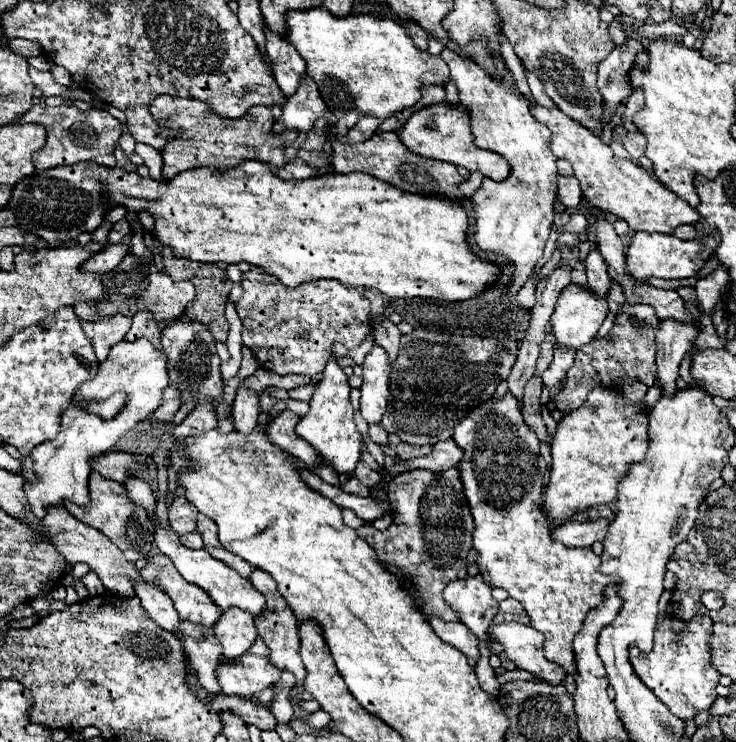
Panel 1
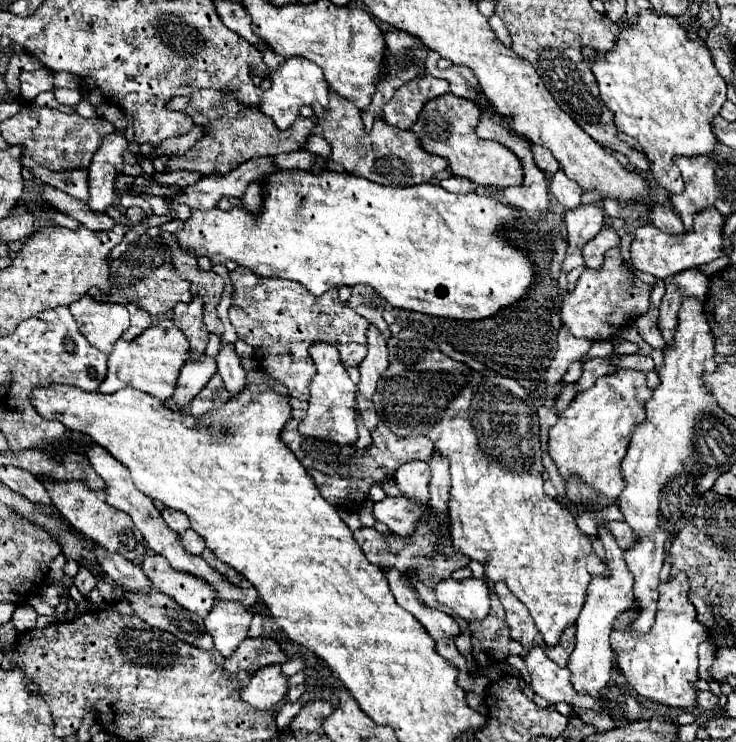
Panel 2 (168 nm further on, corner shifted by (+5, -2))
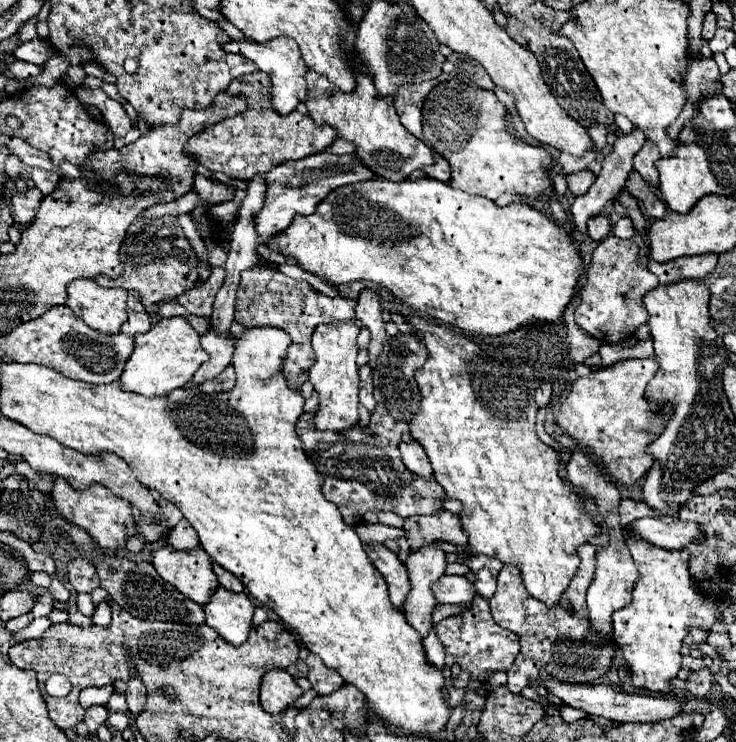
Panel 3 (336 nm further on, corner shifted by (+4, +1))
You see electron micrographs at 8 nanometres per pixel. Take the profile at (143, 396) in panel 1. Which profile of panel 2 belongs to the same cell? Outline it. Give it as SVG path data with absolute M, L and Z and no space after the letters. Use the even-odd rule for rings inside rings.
M170 318L158 320L146 332L142 332L138 338L134 338L130 342L120 338L114 344L114 350L108 360L108 376L102 382L102 386L98 388L98 392L112 394L124 386L132 386L146 394L158 396L160 400L166 402L174 394L180 368L188 360L188 352L190 352L190 344L188 344L186 336L182 334L182 330L176 328L176 324Z

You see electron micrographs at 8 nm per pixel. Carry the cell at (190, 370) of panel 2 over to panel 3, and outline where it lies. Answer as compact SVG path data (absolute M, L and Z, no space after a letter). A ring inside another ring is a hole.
M213 329L201 335L201 345L211 355L211 359L197 369L191 379L193 385L201 385L203 381L217 377L233 359L233 343L229 343L229 339L225 339L223 335L217 335Z

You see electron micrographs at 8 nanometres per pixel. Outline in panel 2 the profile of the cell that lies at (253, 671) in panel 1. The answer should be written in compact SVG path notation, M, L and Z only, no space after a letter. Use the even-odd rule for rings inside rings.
M266 666L258 670L248 688L240 690L240 696L256 706L258 710L272 710L288 694L288 678L282 674L280 666Z

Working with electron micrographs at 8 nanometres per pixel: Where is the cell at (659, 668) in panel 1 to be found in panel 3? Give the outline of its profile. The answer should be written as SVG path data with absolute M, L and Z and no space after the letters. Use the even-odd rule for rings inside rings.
M627 539L627 547L633 555L639 579L637 587L633 587L633 601L613 613L613 639L623 653L631 681L637 689L671 693L671 681L681 671L683 655L679 649L689 635L689 627L697 625L711 629L717 623L717 605L709 595L693 589L689 555L683 549L663 551L639 539Z

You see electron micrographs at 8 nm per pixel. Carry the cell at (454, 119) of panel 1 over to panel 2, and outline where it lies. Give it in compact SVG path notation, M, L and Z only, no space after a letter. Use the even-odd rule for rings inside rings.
M444 94L436 100L430 100L422 108L418 122L412 126L412 132L416 132L428 152L442 156L450 162L450 170L454 172L454 176L468 178L476 186L494 186L498 190L504 190L508 186L520 186L524 178L520 160L516 158L516 154L510 154L510 150L504 148L500 142L478 138L476 126L480 118L482 110L476 102L458 98L454 94Z

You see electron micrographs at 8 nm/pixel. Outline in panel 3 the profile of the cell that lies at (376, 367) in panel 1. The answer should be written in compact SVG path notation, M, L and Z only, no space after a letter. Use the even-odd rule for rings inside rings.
M373 289L361 291L355 313L357 313L357 319L371 331L371 341L369 341L367 353L369 353L369 367L375 369L377 359L383 351L383 343L385 343L385 323L381 319L379 295Z

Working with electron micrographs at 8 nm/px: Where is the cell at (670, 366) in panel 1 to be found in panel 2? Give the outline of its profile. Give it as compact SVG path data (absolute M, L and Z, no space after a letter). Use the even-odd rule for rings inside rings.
M698 268L694 270L684 270L684 274L676 274L672 278L666 278L666 294L660 304L660 330L664 336L664 342L670 346L674 338L674 330L678 324L678 308L686 296L694 296L698 300L704 300L708 294L708 282L710 278L700 272Z

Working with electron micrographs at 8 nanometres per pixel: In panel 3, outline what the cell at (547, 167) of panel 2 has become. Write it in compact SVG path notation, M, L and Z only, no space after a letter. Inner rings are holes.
M593 147L593 149L584 158L576 158L568 154L568 160L566 158L566 161L563 161L563 170L568 173L574 173L587 169L588 165L595 160L595 150L596 148Z

